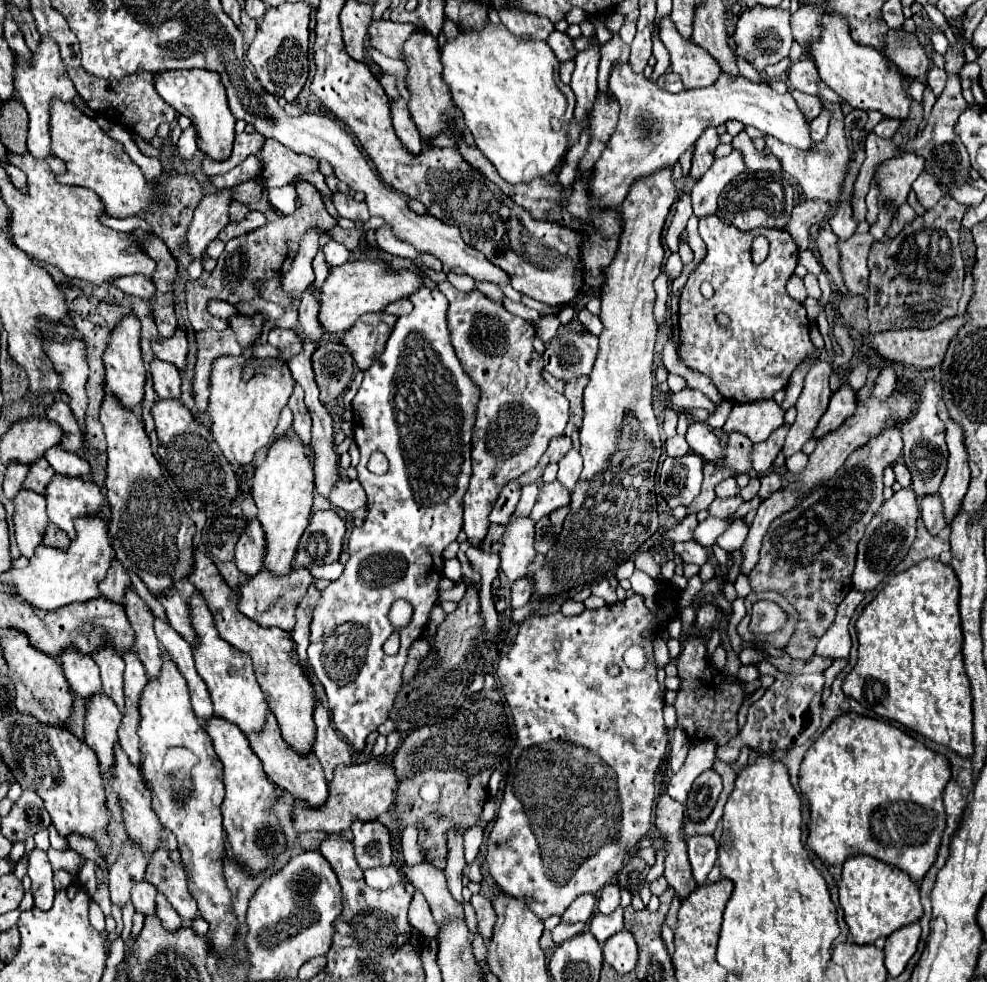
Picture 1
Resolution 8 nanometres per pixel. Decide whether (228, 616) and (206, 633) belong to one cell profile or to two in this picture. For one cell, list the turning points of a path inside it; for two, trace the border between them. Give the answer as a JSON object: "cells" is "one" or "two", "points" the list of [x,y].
{"cells":"two","points":[[196,590],[202,592],[213,614],[214,624],[219,635],[227,643],[235,647],[235,649],[241,650],[251,658],[256,682],[262,691]]}

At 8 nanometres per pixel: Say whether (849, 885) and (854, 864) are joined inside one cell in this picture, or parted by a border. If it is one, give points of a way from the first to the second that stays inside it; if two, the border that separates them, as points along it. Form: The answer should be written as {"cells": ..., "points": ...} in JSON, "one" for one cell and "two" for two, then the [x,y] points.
{"cells":"one","points":[[846,874]]}

